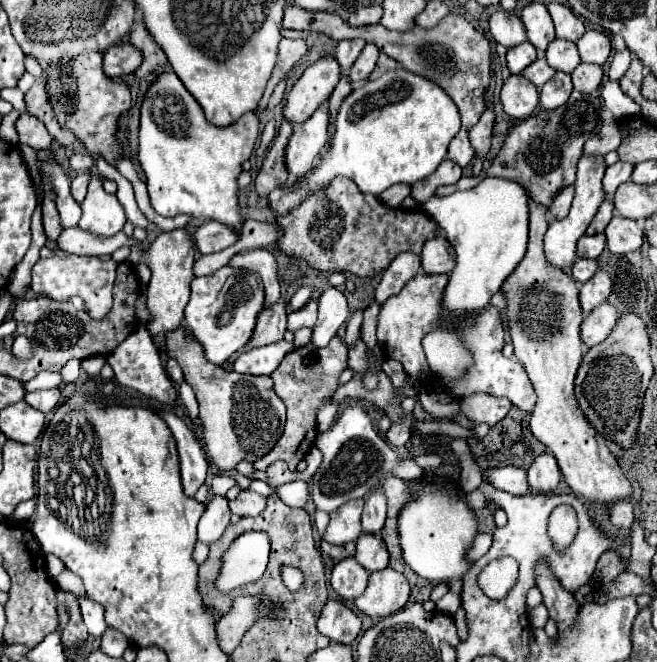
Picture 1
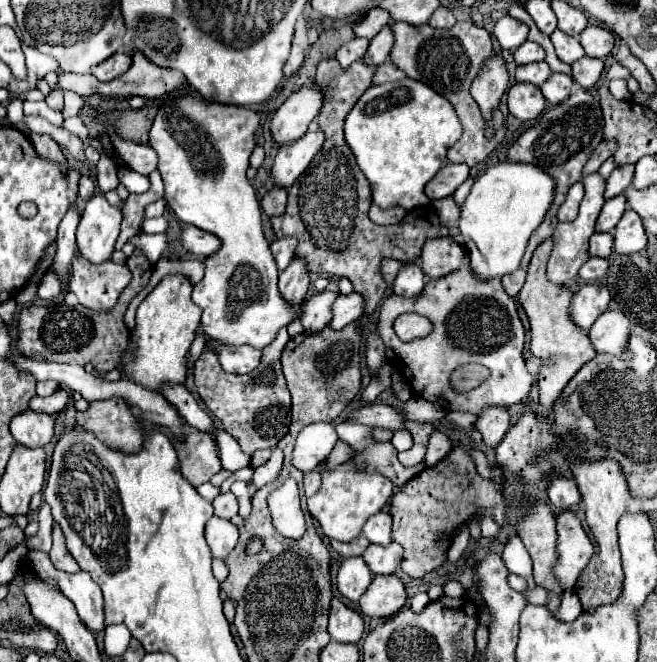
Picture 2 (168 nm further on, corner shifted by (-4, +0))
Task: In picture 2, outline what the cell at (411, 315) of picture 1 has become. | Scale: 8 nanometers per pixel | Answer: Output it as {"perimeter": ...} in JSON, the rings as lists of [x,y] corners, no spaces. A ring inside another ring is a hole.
{"perimeter":[[[469,266],[451,272],[441,280],[425,284],[421,296],[413,300],[401,300],[401,296],[389,296],[383,302],[377,334],[385,344],[385,358],[393,368],[403,374],[411,388],[429,402],[441,402],[445,410],[471,412],[479,416],[489,406],[511,406],[523,402],[533,386],[533,376],[527,372],[523,360],[525,328],[517,314],[515,300],[505,292],[501,278],[481,280]],[[403,312],[415,312],[433,322],[433,332],[427,338],[403,342],[393,330],[393,322]],[[461,364],[483,364],[491,370],[491,378],[471,392],[455,394],[449,386],[451,372]]]}

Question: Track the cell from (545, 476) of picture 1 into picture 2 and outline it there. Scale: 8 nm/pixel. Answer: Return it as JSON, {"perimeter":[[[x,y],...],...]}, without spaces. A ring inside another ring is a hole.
{"perimeter":[[[565,478],[553,480],[547,494],[549,494],[549,500],[561,510],[575,510],[581,502],[579,488],[575,486],[573,480],[565,480]]]}

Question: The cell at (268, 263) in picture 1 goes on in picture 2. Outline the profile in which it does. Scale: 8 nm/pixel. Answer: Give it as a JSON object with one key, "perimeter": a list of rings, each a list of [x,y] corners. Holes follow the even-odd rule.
{"perimeter":[[[287,236],[287,238],[279,238],[277,242],[271,244],[271,252],[277,260],[279,270],[285,270],[287,264],[295,258],[295,248],[297,248],[297,238]]]}

